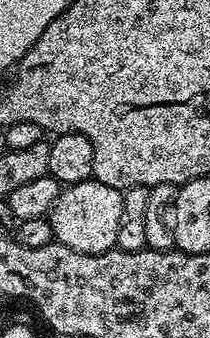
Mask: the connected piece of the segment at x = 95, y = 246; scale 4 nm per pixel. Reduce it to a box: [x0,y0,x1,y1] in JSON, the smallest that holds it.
[49,181,123,254]

